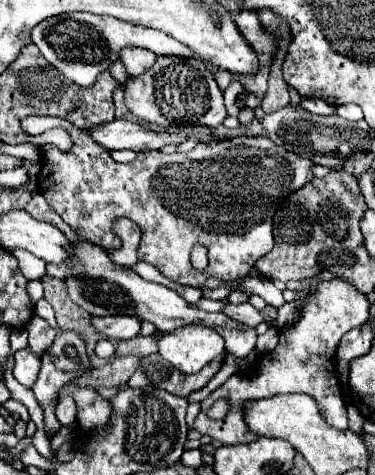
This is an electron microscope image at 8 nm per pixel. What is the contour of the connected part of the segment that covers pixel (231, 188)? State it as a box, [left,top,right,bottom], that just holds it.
[21,115,313,287]

